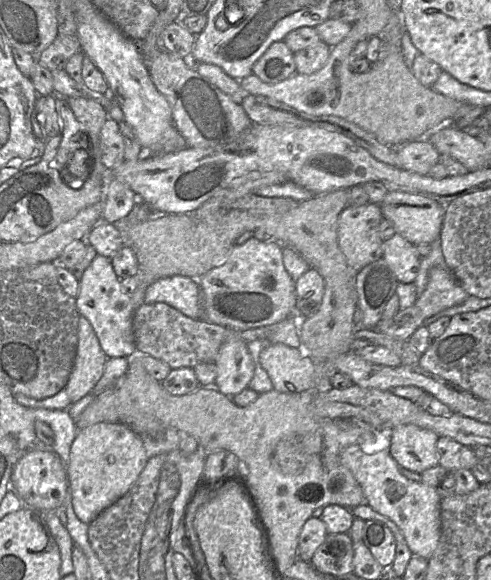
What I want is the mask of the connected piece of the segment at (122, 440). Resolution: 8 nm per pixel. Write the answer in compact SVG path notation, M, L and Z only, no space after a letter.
M101 422L78 430L66 464L67 487L69 482L73 508L78 519L90 524L102 511L125 495L138 479L148 459L142 438L124 423Z

